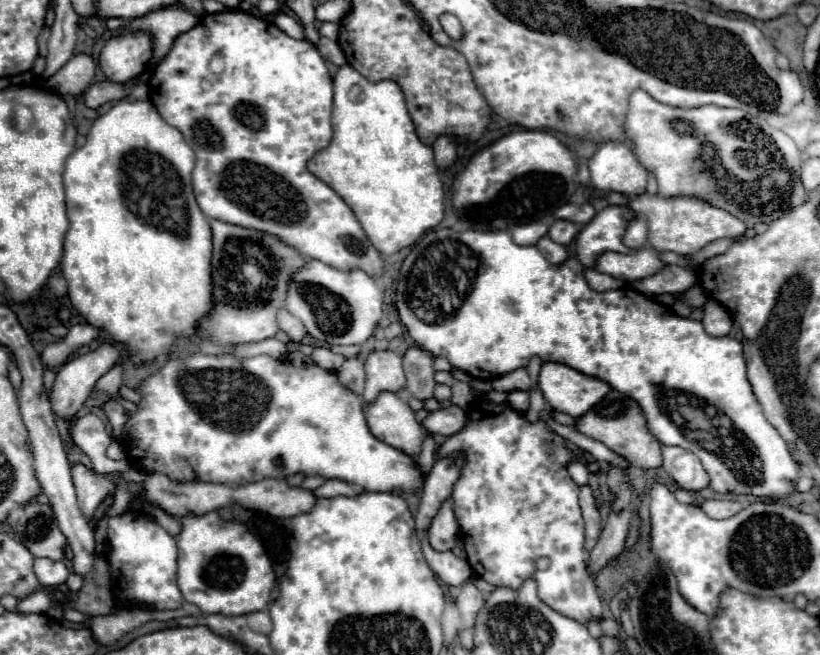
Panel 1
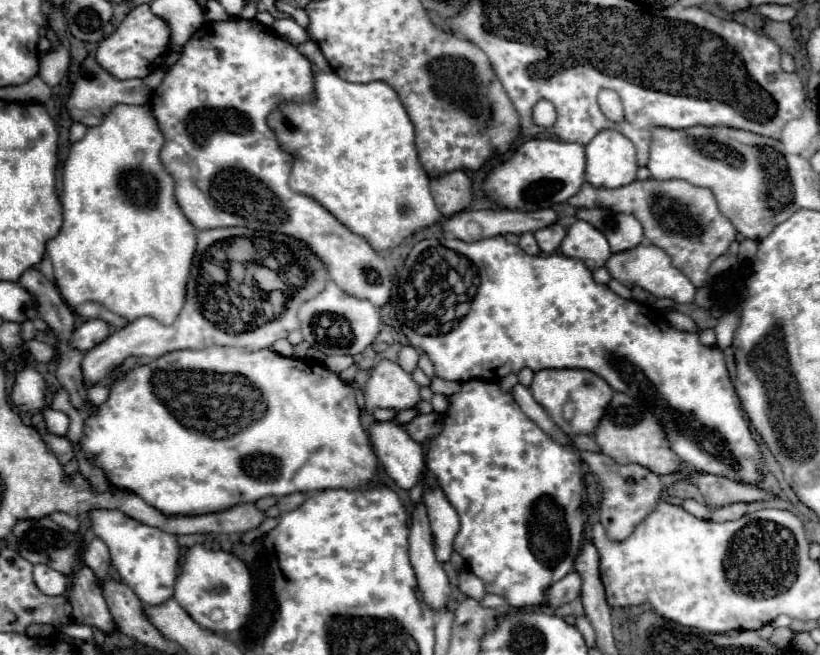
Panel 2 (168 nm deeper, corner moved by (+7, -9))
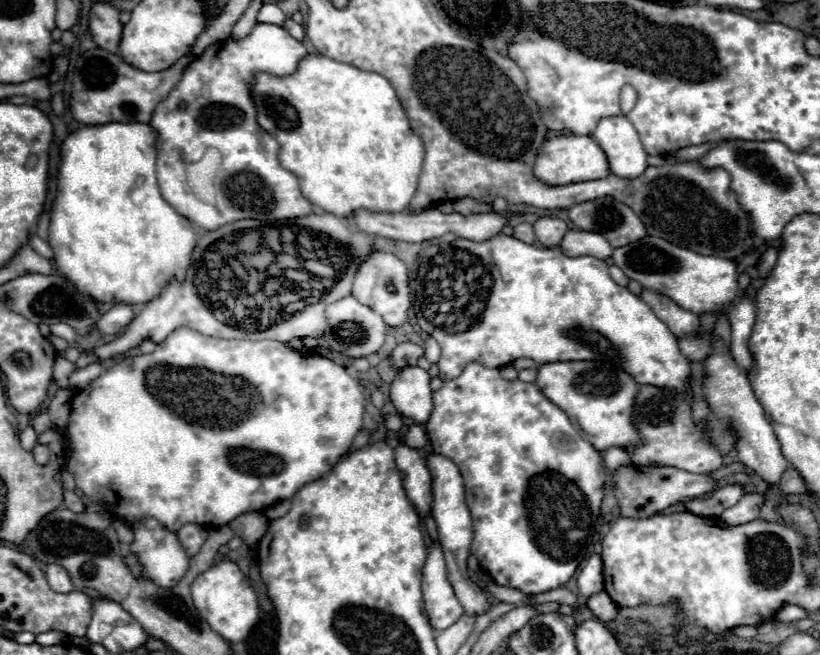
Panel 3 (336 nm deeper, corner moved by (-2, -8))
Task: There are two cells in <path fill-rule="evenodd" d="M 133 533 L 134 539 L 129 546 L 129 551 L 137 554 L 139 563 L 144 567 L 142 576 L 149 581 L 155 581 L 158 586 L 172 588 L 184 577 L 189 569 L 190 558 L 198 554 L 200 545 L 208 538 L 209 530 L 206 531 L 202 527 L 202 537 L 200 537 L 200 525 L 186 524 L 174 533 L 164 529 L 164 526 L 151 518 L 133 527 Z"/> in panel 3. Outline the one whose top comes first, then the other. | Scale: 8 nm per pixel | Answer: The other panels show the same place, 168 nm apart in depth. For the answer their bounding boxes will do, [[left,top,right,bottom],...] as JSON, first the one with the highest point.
[[129,518,190,588],[177,524,209,558]]

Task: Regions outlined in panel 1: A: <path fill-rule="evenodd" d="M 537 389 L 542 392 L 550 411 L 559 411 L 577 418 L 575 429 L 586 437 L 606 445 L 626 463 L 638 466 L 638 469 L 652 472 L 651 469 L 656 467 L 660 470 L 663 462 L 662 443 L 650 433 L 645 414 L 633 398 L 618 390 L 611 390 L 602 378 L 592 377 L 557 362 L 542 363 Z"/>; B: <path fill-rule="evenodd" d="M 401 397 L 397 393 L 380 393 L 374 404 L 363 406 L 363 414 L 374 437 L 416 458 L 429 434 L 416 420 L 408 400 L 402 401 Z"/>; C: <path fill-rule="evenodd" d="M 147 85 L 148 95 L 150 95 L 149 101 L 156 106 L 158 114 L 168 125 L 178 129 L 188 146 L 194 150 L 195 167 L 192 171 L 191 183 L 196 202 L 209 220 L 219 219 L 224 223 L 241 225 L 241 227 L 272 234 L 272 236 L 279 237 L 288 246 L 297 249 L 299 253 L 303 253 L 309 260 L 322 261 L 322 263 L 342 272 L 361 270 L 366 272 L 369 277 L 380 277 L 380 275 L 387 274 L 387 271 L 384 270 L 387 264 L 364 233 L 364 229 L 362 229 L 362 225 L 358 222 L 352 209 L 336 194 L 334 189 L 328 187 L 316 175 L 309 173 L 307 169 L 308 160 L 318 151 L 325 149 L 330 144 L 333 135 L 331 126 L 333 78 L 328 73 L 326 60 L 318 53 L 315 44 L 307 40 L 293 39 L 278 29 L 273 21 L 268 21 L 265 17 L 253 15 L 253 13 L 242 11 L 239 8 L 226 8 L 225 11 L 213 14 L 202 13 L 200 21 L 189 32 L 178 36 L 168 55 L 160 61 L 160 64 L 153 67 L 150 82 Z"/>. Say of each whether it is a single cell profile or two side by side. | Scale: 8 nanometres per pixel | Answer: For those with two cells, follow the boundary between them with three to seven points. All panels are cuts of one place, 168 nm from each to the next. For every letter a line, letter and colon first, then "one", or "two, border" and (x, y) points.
A: two, border (610, 389), (593, 407), (577, 418)
B: one
C: one

